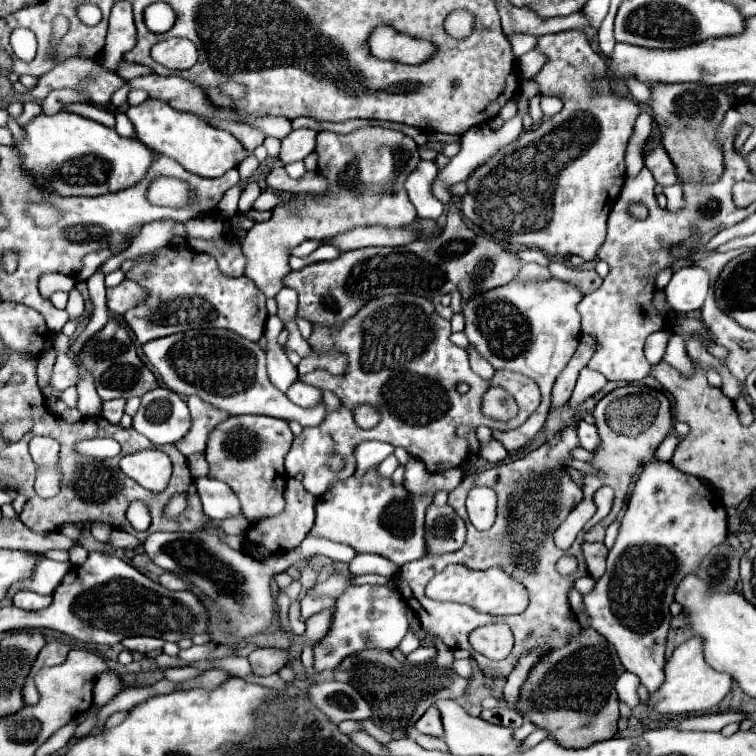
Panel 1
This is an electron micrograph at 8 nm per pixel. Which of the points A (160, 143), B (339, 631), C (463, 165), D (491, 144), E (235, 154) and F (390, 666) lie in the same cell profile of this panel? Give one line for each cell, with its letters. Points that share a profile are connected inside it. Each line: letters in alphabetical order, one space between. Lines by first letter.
A E
B
C D
F

